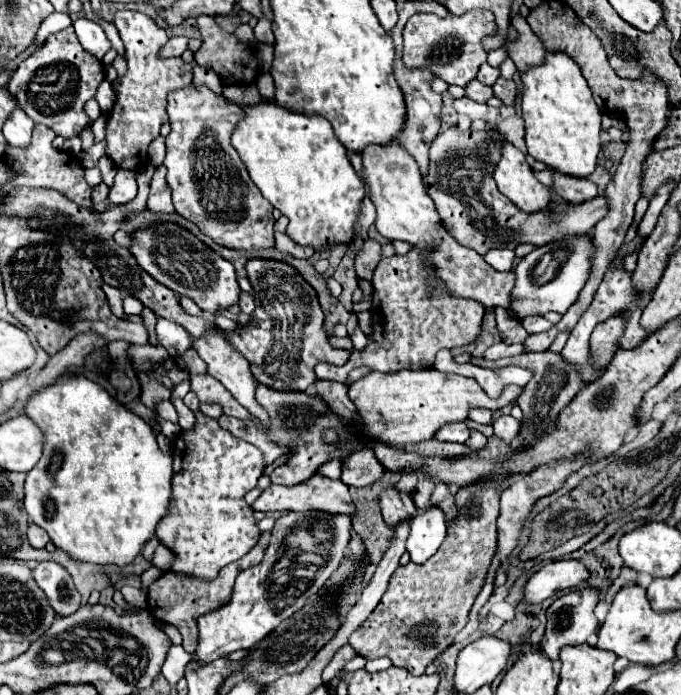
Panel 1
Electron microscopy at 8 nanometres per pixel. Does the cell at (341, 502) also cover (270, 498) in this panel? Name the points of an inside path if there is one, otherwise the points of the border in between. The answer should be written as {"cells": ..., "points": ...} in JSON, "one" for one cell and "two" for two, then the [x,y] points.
{"cells":"one","points":[[280,505]]}

